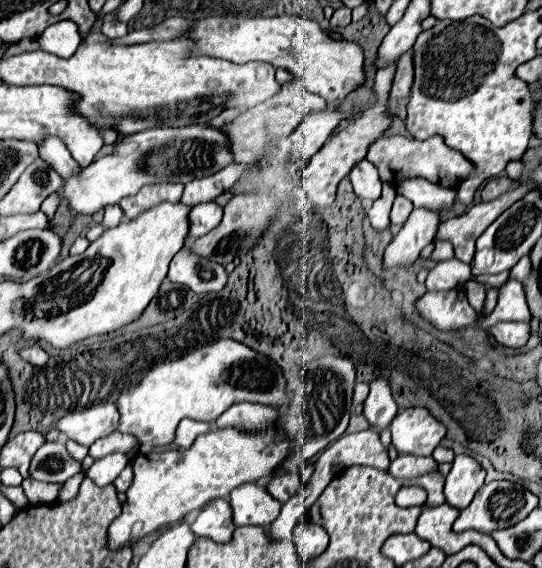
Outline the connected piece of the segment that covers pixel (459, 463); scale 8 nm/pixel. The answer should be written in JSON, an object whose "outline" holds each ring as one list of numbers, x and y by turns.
{"outline":[[467,453,455,457,453,467,445,479,445,499,457,509,465,509,477,489,485,483,485,469]]}

